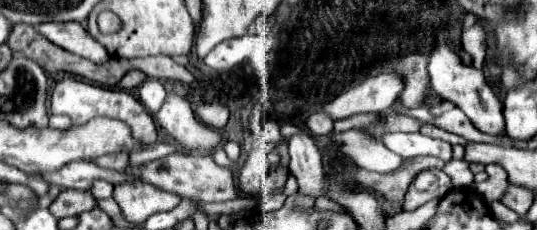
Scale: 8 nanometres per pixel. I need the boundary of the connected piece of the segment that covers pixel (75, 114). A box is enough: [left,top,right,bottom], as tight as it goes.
[51,78,157,144]

